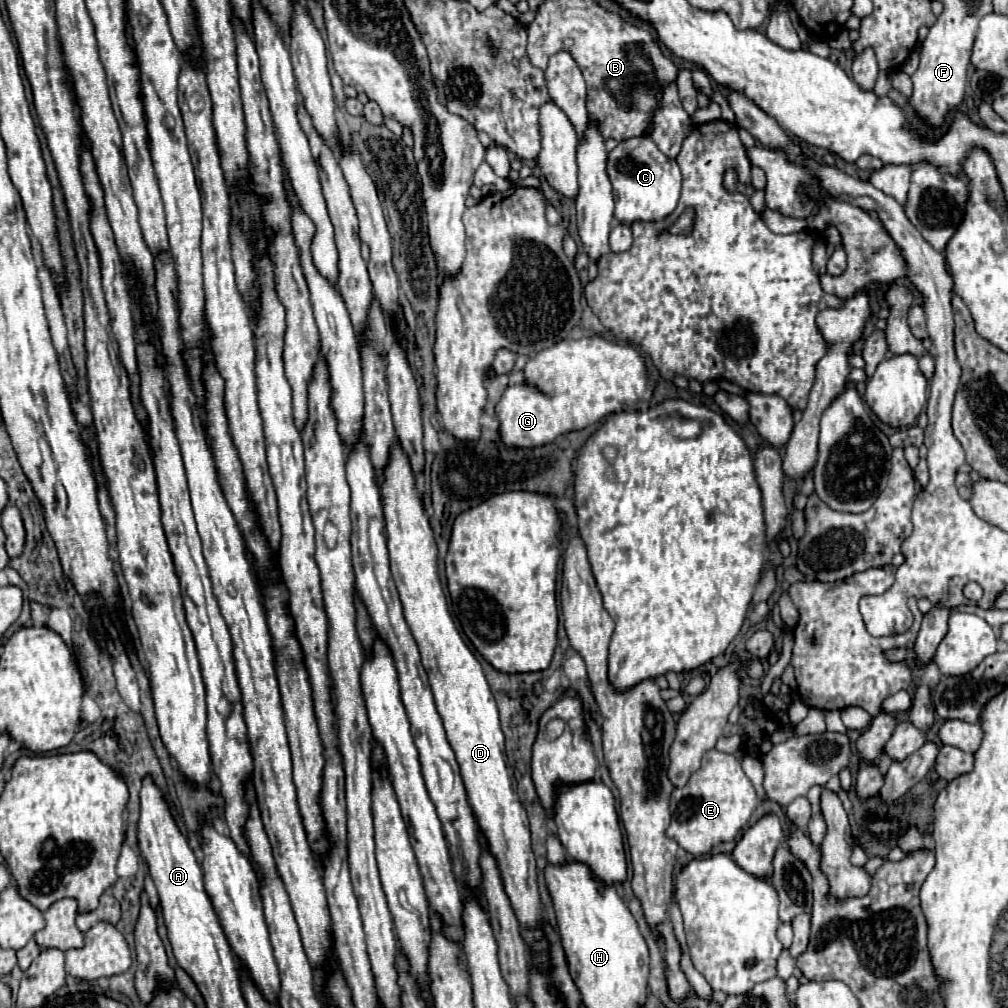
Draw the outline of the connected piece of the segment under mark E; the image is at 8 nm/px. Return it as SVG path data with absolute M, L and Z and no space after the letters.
M710 749L702 757L700 769L692 773L688 783L682 789L674 789L670 799L672 823L666 835L694 857L700 857L718 843L738 839L756 805L758 797L754 785L742 771L740 761L734 755Z

